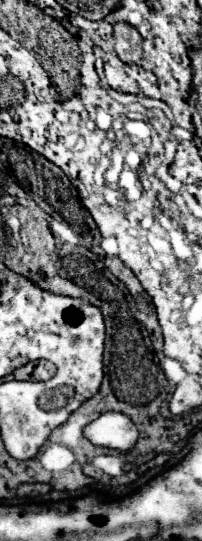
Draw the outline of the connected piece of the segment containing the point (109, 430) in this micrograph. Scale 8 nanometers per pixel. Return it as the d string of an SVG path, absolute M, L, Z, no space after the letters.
M106 412L85 427L84 436L95 446L112 448L118 452L130 452L138 440L138 428L134 422L119 412Z

